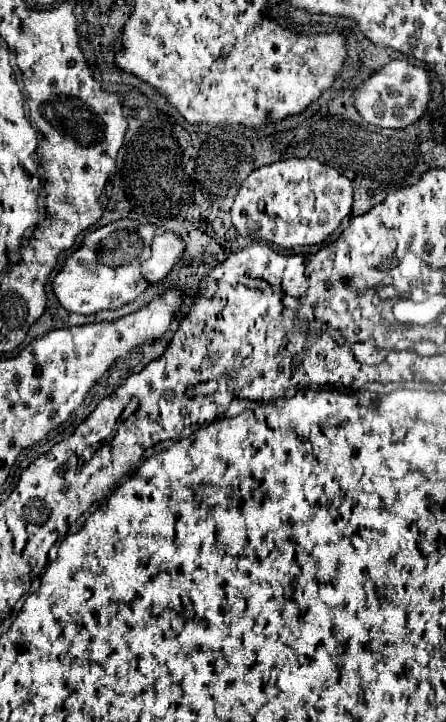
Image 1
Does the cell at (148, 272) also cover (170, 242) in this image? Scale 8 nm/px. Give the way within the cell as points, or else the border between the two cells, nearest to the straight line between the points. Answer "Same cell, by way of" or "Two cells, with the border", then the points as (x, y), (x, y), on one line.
Same cell, by way of (160, 257)

